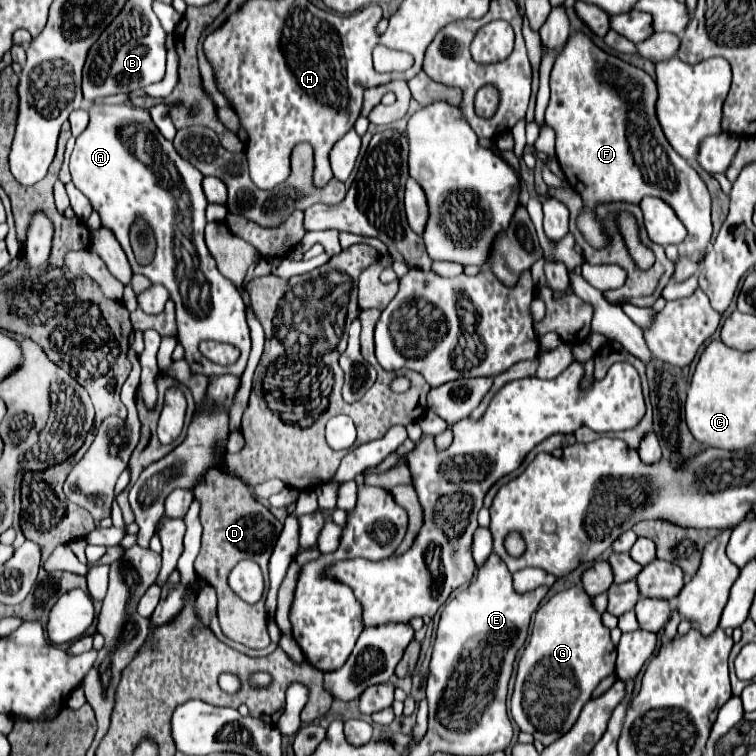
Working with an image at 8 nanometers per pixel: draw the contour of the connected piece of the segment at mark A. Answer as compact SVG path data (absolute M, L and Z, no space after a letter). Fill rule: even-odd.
M93 103L89 107L89 125L87 129L77 137L75 149L71 153L71 177L73 185L91 201L93 209L101 215L101 225L109 229L117 241L121 243L123 251L129 257L129 263L133 267L133 273L143 273L151 279L151 283L159 283L167 287L171 299L175 301L177 309L177 341L185 347L185 359L191 365L193 373L203 375L239 375L245 371L249 351L251 351L251 337L249 337L249 325L245 321L245 305L237 291L237 287L225 279L217 267L213 257L209 255L205 241L203 241L203 229L205 229L205 209L207 209L207 197L203 193L203 175L197 171L195 165L191 165L187 159L183 159L171 141L167 141L159 129L155 127L151 115L147 109L139 109L133 105L105 105L105 103ZM135 223L145 223L157 241L155 259L149 265L139 265L132 251L129 229ZM205 339L215 339L219 343L231 343L235 345L241 355L237 363L233 365L215 365L205 355L199 353L197 345Z

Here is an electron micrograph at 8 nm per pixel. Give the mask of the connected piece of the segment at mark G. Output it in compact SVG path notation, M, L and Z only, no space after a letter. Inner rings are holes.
M575 585L553 595L535 613L533 631L517 667L511 717L521 731L545 735L545 745L553 743L573 727L593 689L605 677L615 675L615 661L617 647L585 589ZM563 681L567 687L563 687Z

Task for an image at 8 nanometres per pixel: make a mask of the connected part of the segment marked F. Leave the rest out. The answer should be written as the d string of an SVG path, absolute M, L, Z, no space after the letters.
M577 31L577 33L573 33L573 35L567 39L563 51L559 53L559 57L557 57L557 61L555 61L555 65L553 65L553 71L551 71L551 101L549 101L549 107L547 107L547 113L545 113L545 121L547 121L547 125L549 125L549 127L555 131L555 135L557 135L557 143L555 143L557 149L555 149L555 151L557 151L557 159L559 159L559 163L561 163L561 169L563 169L563 173L565 173L565 177L567 177L567 183L569 183L569 185L583 197L583 201L585 201L585 211L579 215L577 225L579 225L579 229L583 231L585 239L587 239L593 247L605 245L605 235L601 233L599 223L593 219L593 207L595 207L597 203L603 203L603 201L629 201L629 203L639 203L645 195L651 195L651 197L659 197L659 199L667 201L667 203L675 209L677 217L679 217L679 219L683 221L683 225L687 227L687 237L685 237L683 243L679 243L679 255L681 255L681 257L693 257L697 251L703 251L703 249L709 245L709 239L711 239L711 199L709 199L707 185L701 181L701 177L697 175L697 171L695 171L679 153L675 153L675 149L669 145L669 141L667 141L667 137L665 137L665 133L663 133L663 129L661 129L661 125L659 125L659 121L657 121L657 107L655 107L655 105L657 105L657 85L655 85L655 81L653 81L643 69L637 69L635 65L625 63L623 59L605 53L605 51L599 49L583 31Z

